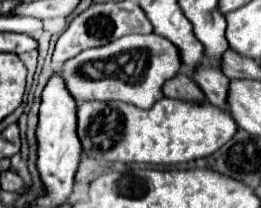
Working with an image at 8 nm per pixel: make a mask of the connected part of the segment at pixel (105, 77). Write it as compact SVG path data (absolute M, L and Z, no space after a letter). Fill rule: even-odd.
M127 34L109 42L105 46L89 48L67 60L57 74L65 80L65 86L77 104L87 100L111 102L121 100L137 108L151 108L159 98L163 98L163 84L175 78L181 70L181 60L177 48L159 34Z

